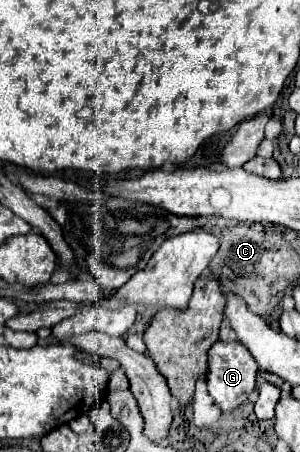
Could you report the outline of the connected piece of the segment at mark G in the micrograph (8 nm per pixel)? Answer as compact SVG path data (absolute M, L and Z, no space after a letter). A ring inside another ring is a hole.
M221 340L215 342L209 350L209 366L207 366L207 386L215 404L223 412L233 412L235 408L245 404L255 388L257 370L259 368L255 358L241 342L221 342Z

